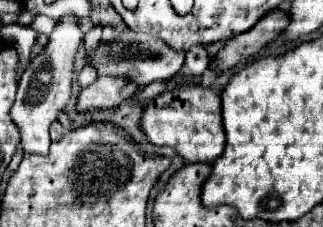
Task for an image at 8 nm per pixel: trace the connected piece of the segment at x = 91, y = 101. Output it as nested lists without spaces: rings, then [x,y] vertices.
[[[97,77],[89,87],[81,89],[77,97],[77,111],[97,111],[97,109],[117,109],[125,99],[129,99],[137,91],[137,85],[123,81]]]

